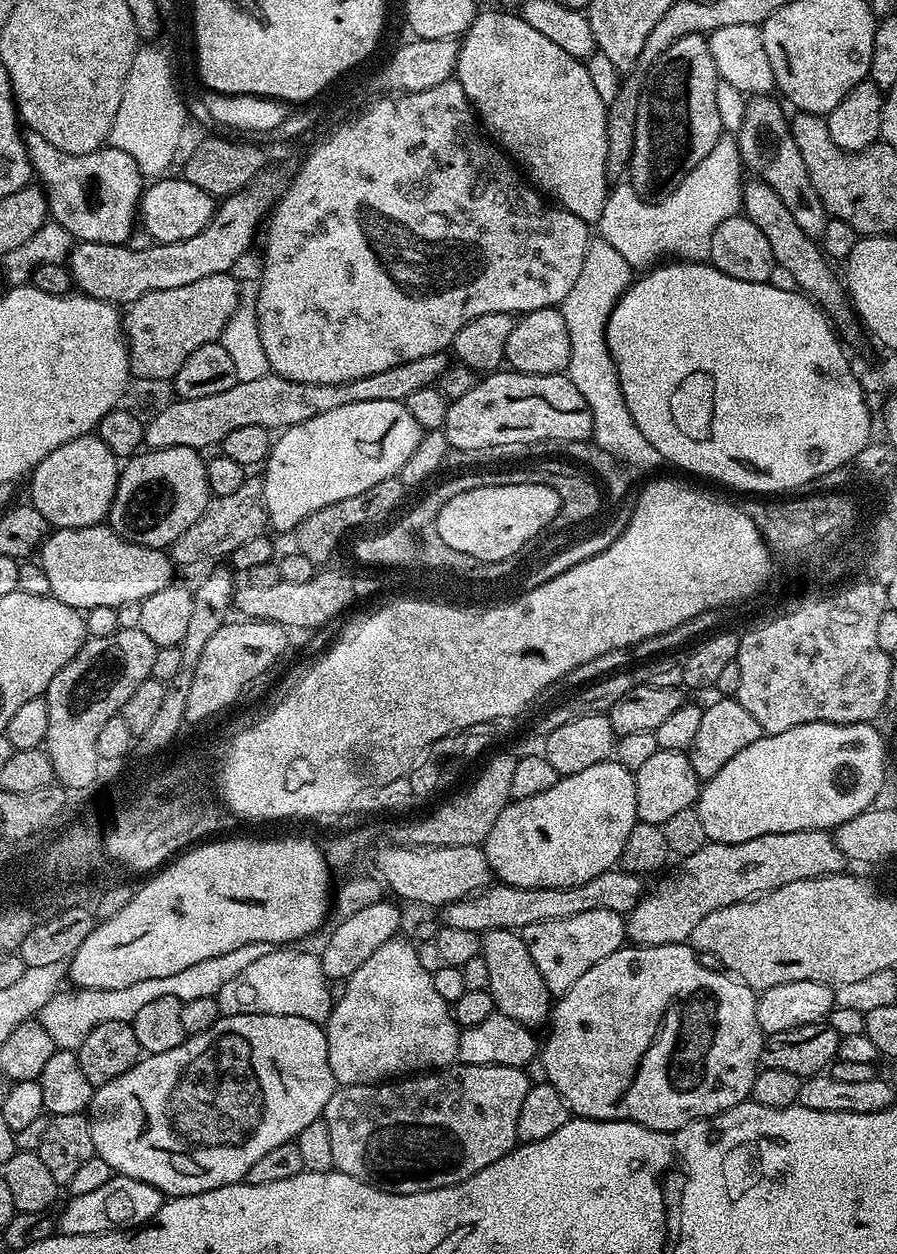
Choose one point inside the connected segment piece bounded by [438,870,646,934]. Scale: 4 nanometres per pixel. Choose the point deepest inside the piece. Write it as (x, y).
(503, 907)

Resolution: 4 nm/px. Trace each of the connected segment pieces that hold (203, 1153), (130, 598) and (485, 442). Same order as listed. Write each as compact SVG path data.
M238 1014L237 1016L221 1016L218 1022L214 1022L214 1026L210 1026L210 1030L202 1030L202 1034L188 1036L178 1046L174 1046L174 1050L153 1052L145 1055L134 1067L130 1070L126 1070L126 1074L122 1074L110 1082L99 1085L99 1087L97 1087L92 1093L92 1103L88 1105L86 1115L90 1122L90 1134L94 1138L94 1153L102 1158L102 1162L106 1162L106 1166L112 1168L115 1175L134 1178L138 1182L146 1182L150 1186L154 1186L158 1191L163 1192L165 1197L168 1198L193 1196L194 1194L202 1194L206 1190L218 1190L222 1186L241 1183L241 1181L247 1177L250 1166L254 1166L254 1162L258 1162L258 1158L263 1158L269 1150L274 1150L274 1146L282 1146L282 1142L295 1141L296 1136L302 1134L302 1130L306 1130L306 1126L310 1126L310 1122L321 1119L324 1114L326 1102L330 1102L330 1098L335 1094L337 1087L338 1085L334 1078L334 1074L330 1070L330 1058L328 1057L328 1034L321 1025L310 1022L306 1018L294 1018L293 1016L283 1016L282 1014Z
M101 522L85 528L58 528L49 531L38 549L38 563L50 581L50 593L66 606L77 610L84 608L124 608L127 604L139 605L140 601L158 594L158 590L173 587L174 561L165 549L147 548L119 536L111 526Z
M497 370L477 382L470 394L449 403L442 431L460 454L480 454L483 448L536 444L539 440L584 442L593 435L592 412L567 375L530 376L515 370Z

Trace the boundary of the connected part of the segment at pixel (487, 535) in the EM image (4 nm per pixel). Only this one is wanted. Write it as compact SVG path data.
M492 485L491 487L477 486L469 492L459 492L449 500L441 503L443 514L436 515L436 533L440 540L446 542L448 548L472 557L473 561L484 562L487 556L504 556L504 552L512 552L524 536L532 536L552 512L556 512L556 496L548 492L548 488L519 488L518 485Z

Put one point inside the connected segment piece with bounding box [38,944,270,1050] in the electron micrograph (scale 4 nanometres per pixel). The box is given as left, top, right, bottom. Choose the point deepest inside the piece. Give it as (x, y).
(69, 1016)

